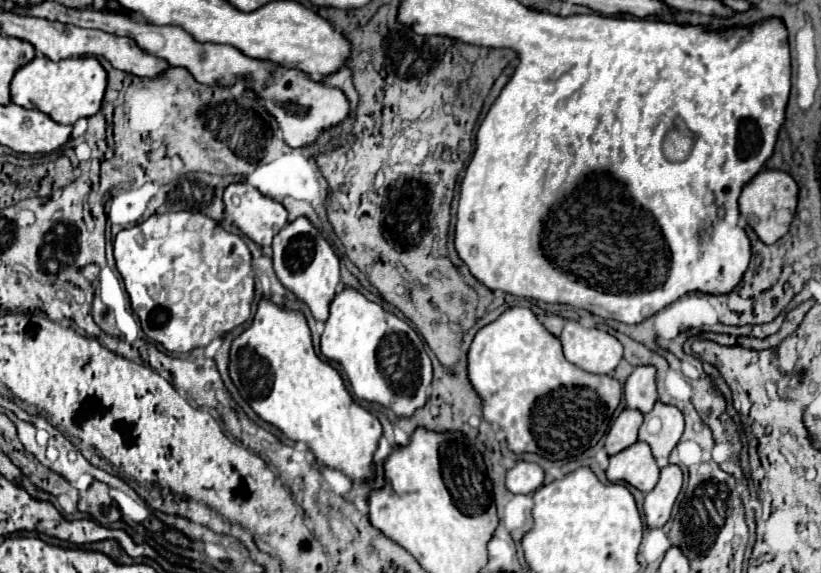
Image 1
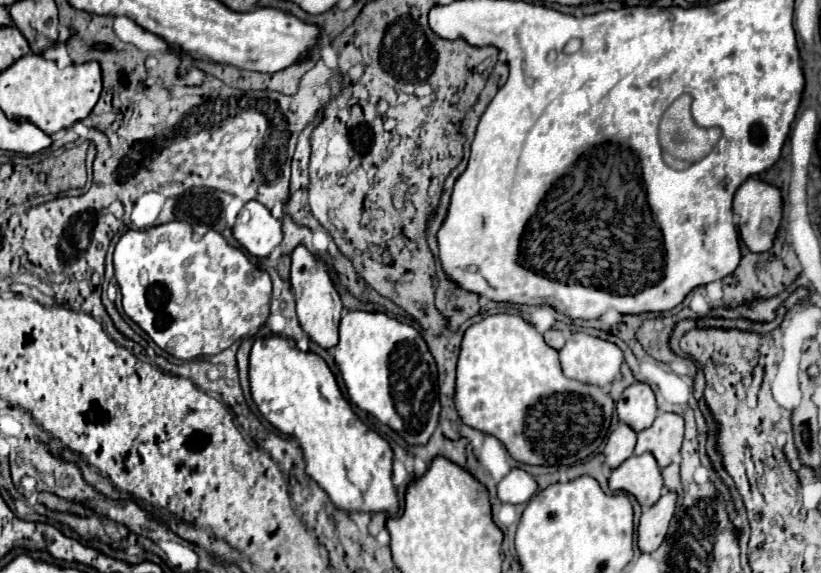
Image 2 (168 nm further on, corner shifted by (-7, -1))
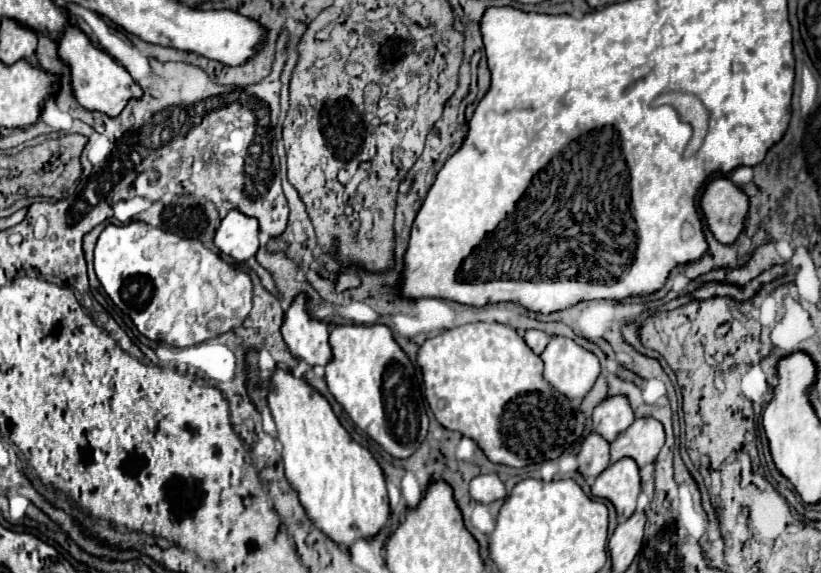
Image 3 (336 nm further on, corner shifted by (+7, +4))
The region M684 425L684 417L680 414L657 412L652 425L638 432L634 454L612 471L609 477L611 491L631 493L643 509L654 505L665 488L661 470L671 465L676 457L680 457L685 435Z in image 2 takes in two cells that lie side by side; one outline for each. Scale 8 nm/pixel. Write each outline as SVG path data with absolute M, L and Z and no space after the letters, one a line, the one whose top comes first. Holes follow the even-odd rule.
M657 412L650 427L638 432L634 454L652 453L660 470L680 457L684 435L684 417L674 412Z
M652 453L632 454L612 471L609 485L612 492L634 495L643 509L654 505L665 488L660 467Z

